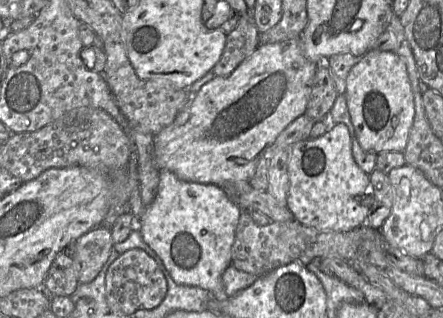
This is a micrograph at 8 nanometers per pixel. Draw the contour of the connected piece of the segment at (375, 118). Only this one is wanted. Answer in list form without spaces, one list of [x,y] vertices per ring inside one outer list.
[[[370,49],[359,58],[347,75],[344,95],[363,150],[376,154],[404,152],[414,122],[415,105],[406,64],[394,51]]]

